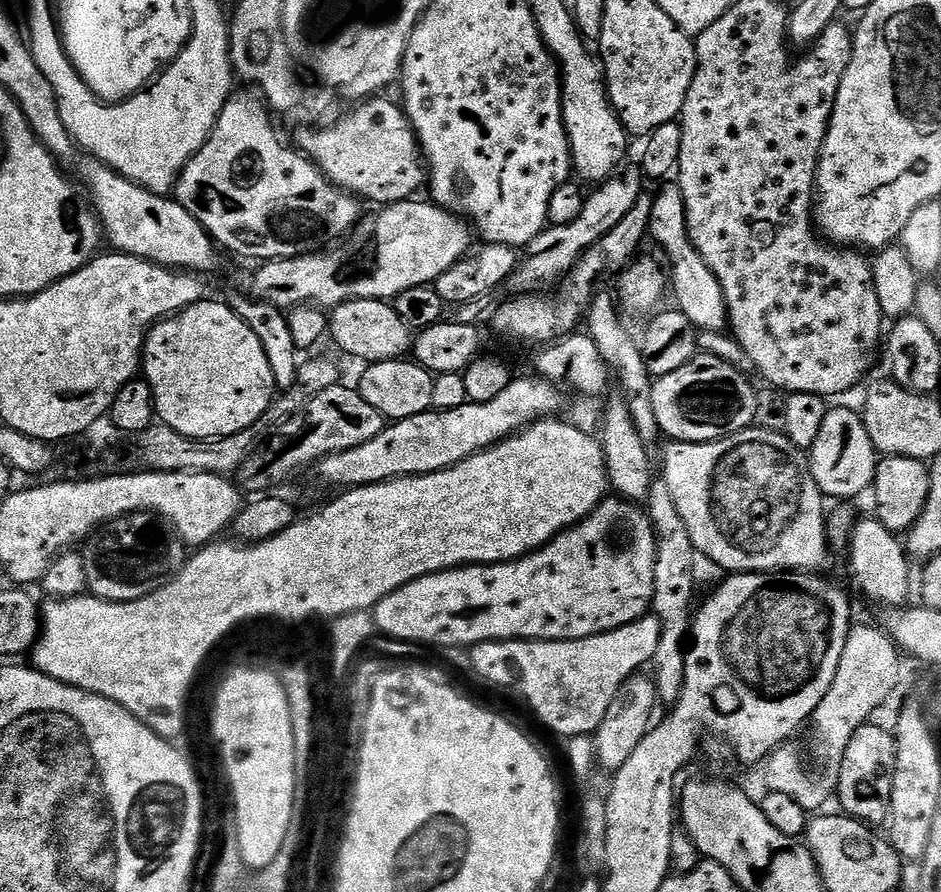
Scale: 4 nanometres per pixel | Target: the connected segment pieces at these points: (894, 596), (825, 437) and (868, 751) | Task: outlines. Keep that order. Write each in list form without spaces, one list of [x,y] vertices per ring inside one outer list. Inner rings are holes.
[[[875,518],[857,519],[852,530],[852,539],[847,545],[848,560],[852,563],[852,576],[856,584],[876,604],[885,604],[891,610],[903,605],[908,596],[908,587],[913,587],[914,572],[908,569],[909,553],[902,543],[901,537],[895,532],[888,532],[886,526]]]
[[[829,407],[822,430],[810,450],[812,477],[825,497],[860,496],[867,493],[876,477],[878,453],[867,434],[863,415],[848,408]]]
[[[869,722],[854,730],[850,746],[842,758],[836,783],[836,796],[845,813],[869,826],[887,825],[892,811],[894,770],[896,769],[896,737],[877,722]]]

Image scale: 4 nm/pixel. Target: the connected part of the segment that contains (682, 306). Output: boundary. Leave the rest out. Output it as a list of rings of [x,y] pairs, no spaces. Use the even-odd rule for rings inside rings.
[[[668,182],[659,188],[661,188],[660,192],[655,193],[652,201],[648,233],[651,240],[653,239],[662,248],[671,266],[670,296],[676,299],[675,311],[686,314],[686,318],[690,318],[692,325],[701,332],[725,331],[728,328],[728,310],[724,306],[722,286],[718,286],[718,278],[714,278],[714,270],[710,270],[710,266],[703,263],[689,238],[685,199],[682,198],[680,185],[676,182]],[[679,260],[684,260],[688,264],[678,266]]]

